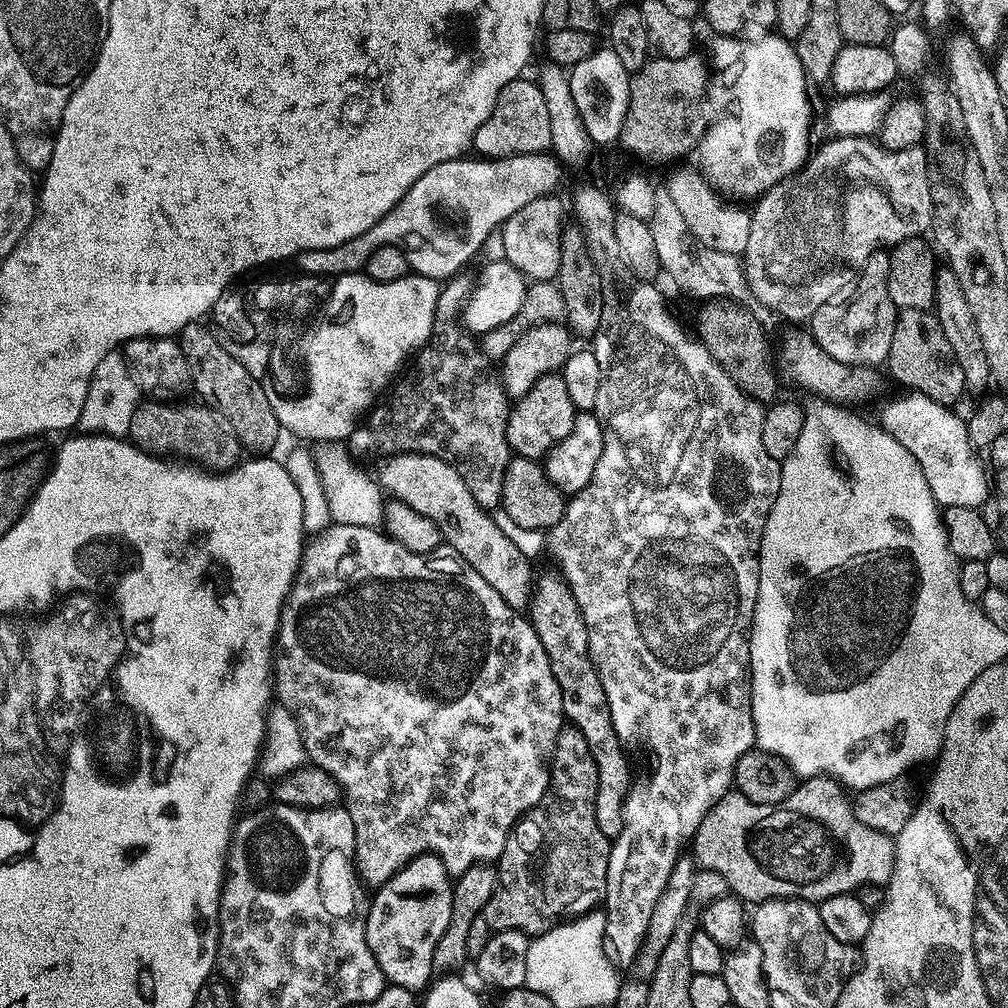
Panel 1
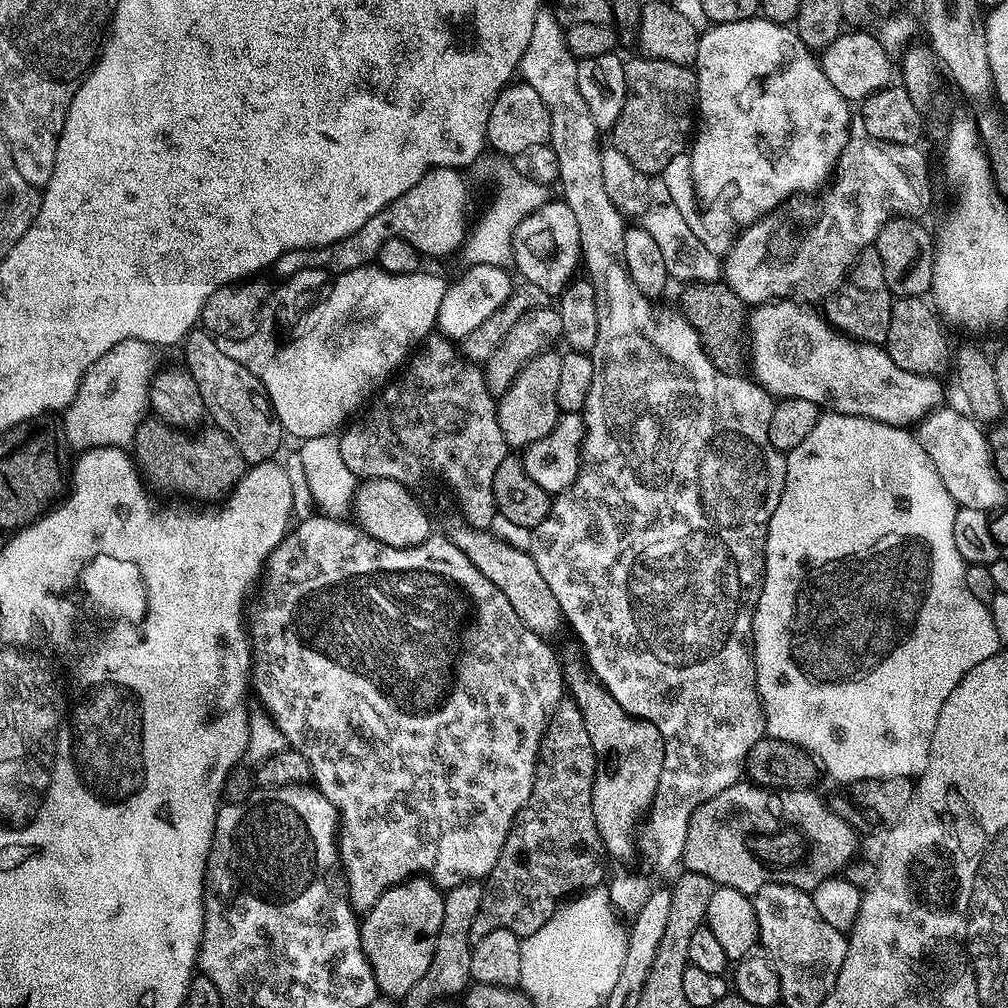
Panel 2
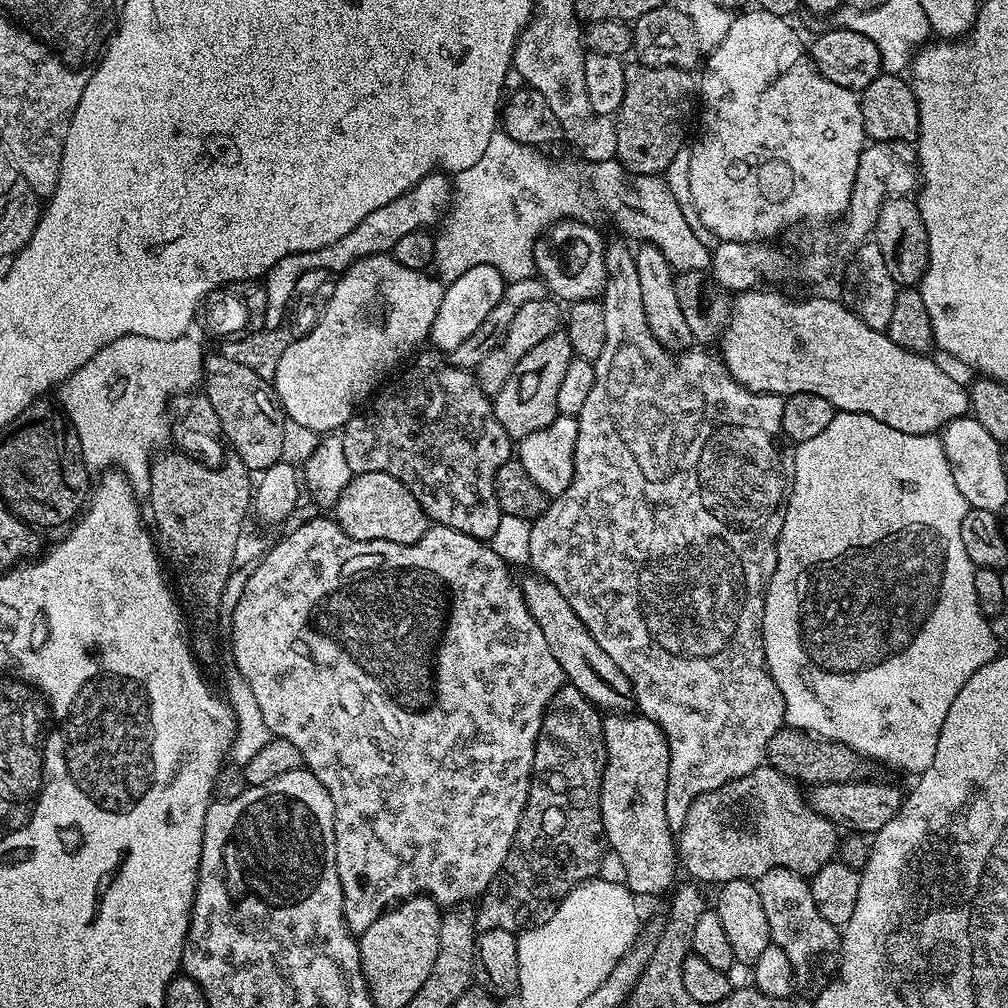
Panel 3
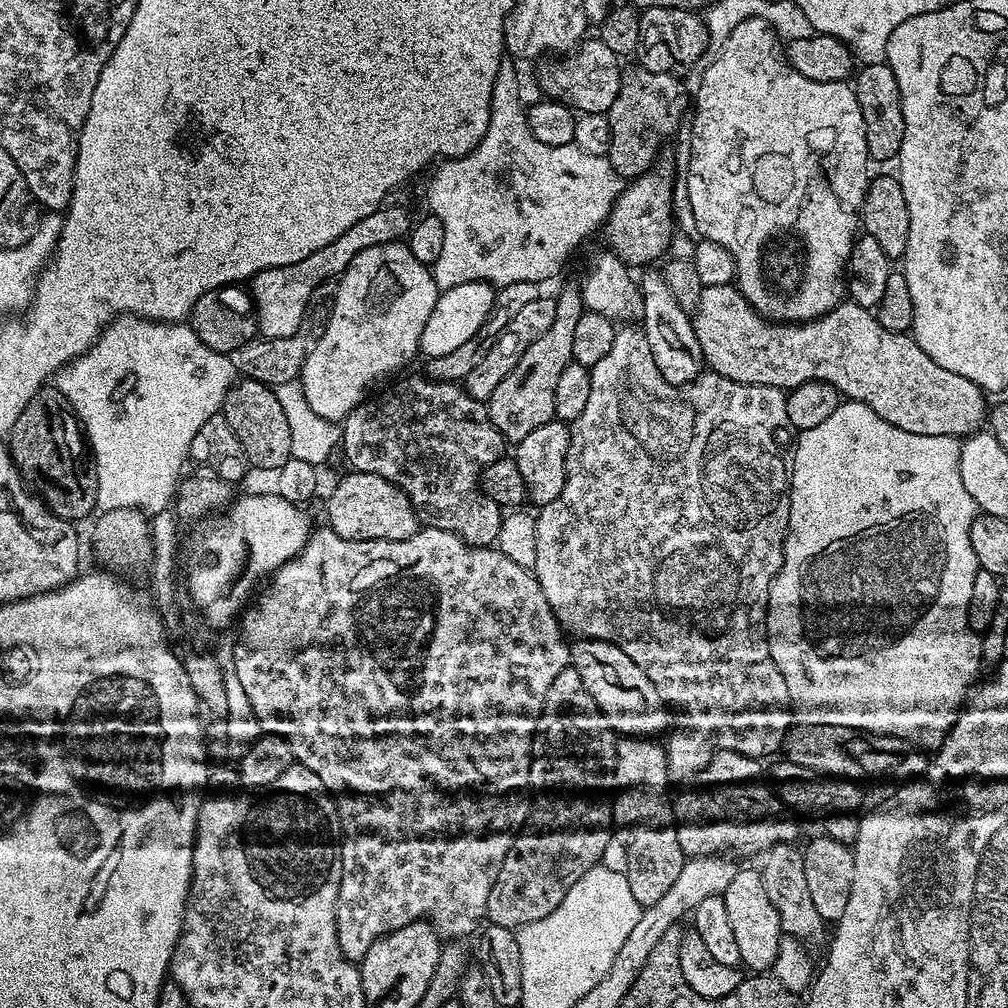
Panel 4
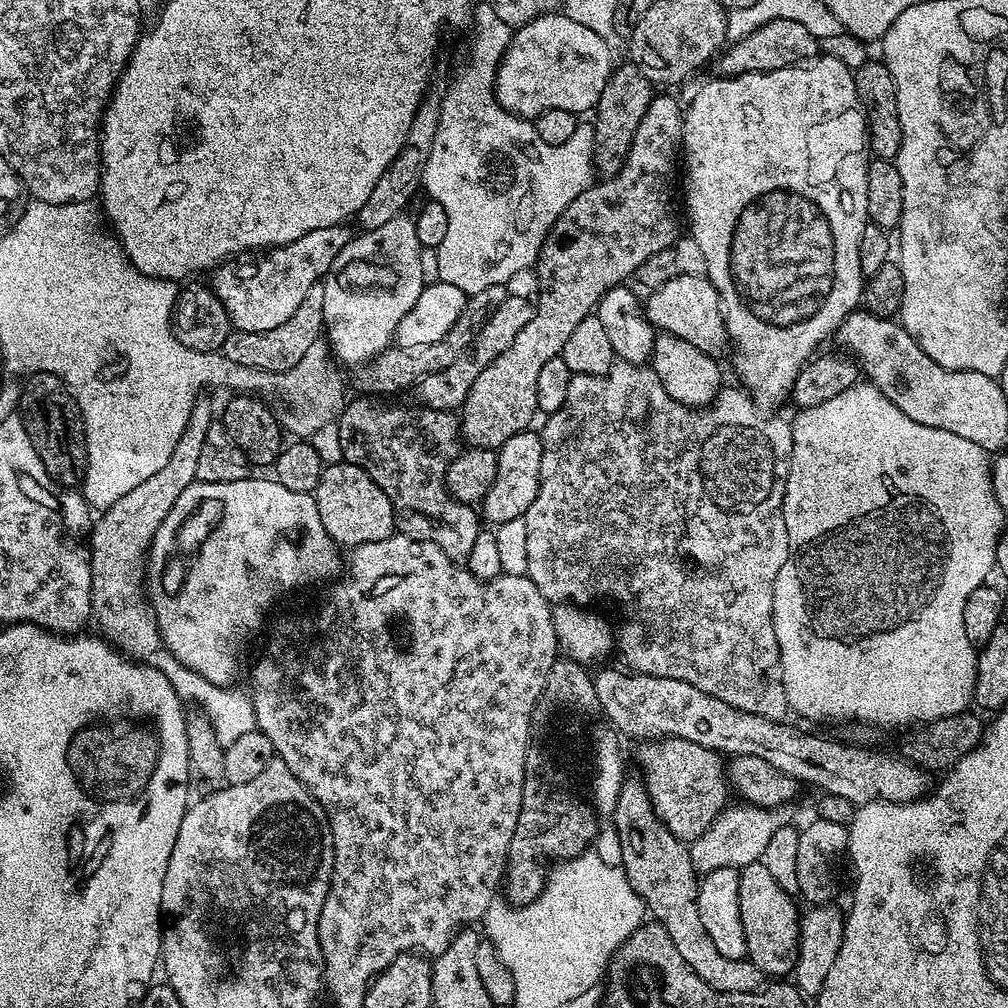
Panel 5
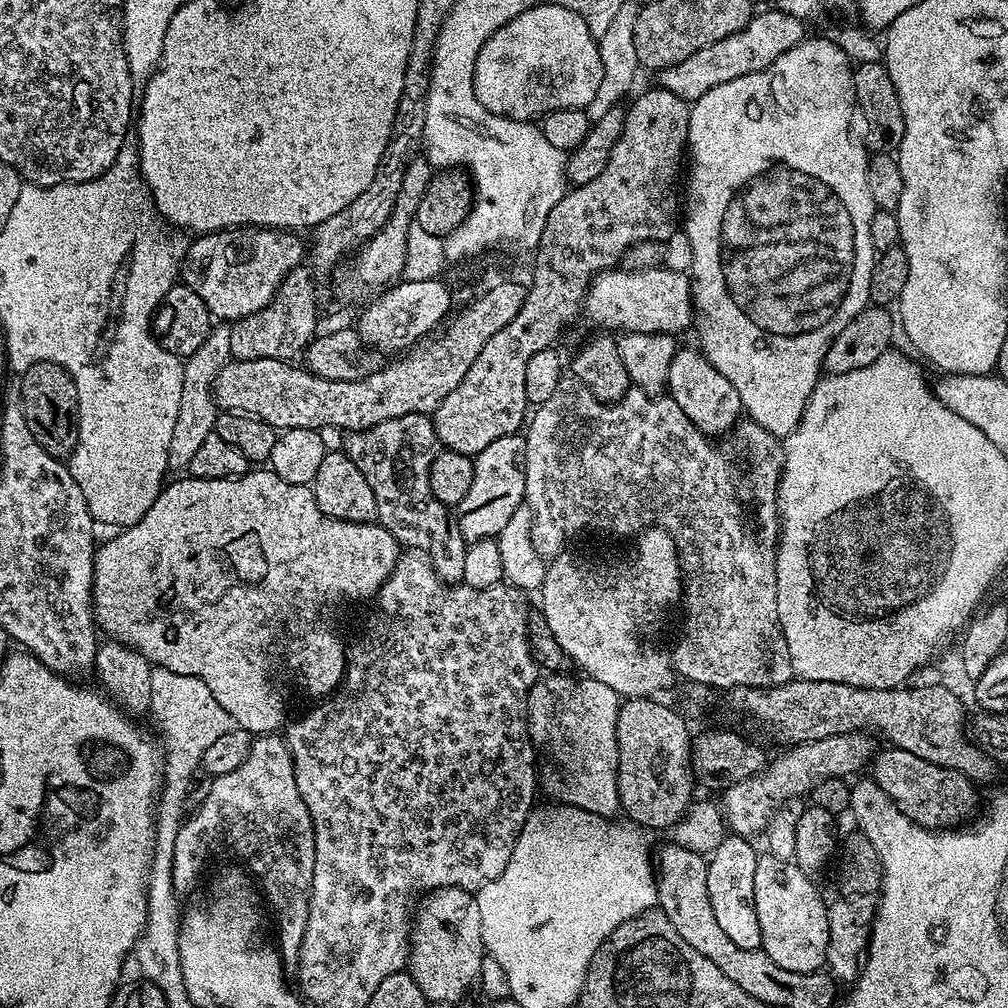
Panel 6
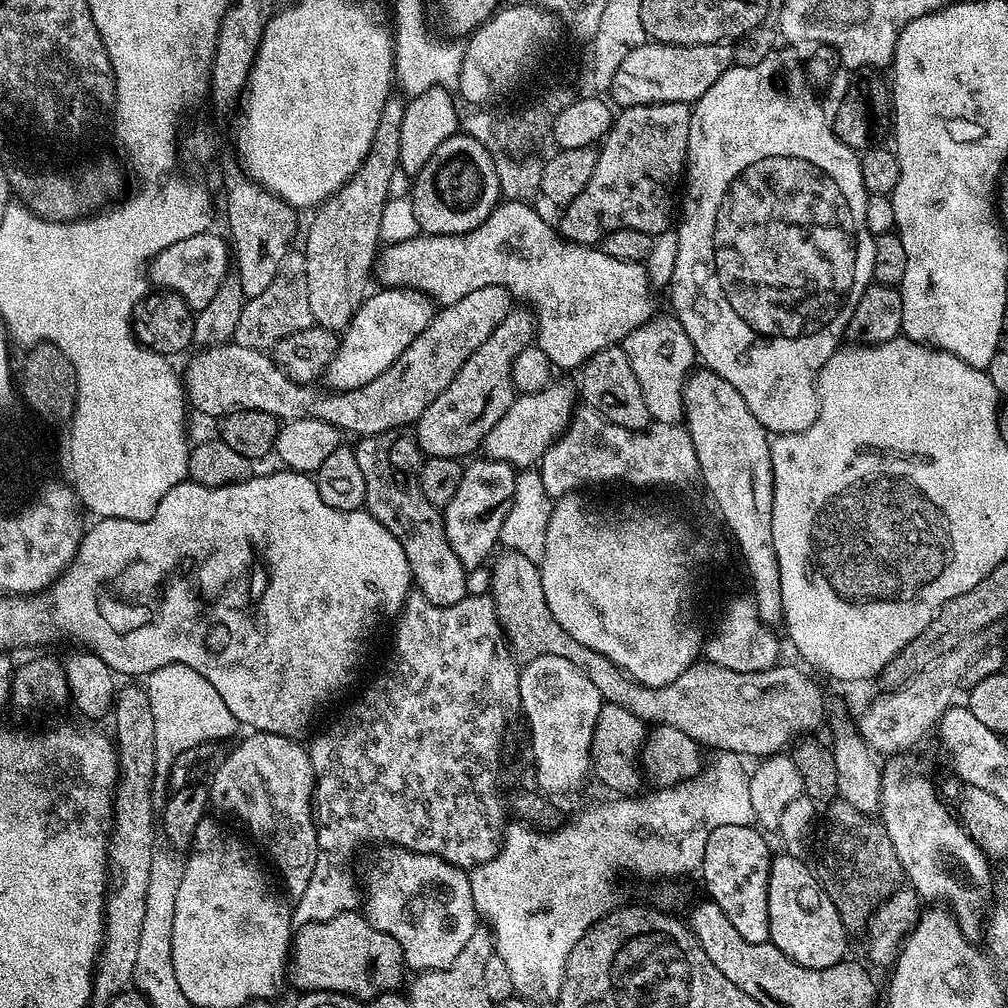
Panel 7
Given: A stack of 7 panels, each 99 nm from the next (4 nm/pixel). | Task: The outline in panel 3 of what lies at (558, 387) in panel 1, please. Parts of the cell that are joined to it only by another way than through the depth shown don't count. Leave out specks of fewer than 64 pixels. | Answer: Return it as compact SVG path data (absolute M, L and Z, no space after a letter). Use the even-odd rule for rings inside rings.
M557 330L529 350L514 366L506 382L502 382L502 388L495 392L494 396L499 400L512 400L512 404L499 404L492 400L492 414L513 441L519 442L526 434L532 434L534 430L540 430L542 426L550 426L550 422L554 422L558 414L558 385L562 382L562 374L566 372L566 366L570 366L572 359L572 340L568 337L567 331Z

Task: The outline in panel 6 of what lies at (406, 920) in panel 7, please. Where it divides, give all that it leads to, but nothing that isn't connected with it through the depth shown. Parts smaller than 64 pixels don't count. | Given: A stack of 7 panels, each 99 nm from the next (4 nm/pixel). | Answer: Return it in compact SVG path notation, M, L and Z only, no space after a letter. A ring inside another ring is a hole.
M437 888L424 897L410 924L410 951L406 964L426 999L452 1004L462 999L479 981L480 967L486 955L482 942L482 914L478 914L478 902L467 888Z

